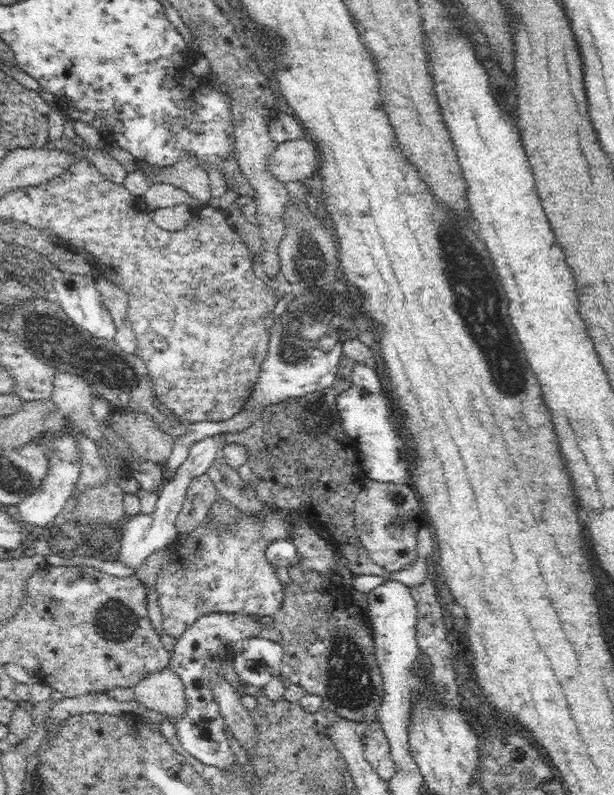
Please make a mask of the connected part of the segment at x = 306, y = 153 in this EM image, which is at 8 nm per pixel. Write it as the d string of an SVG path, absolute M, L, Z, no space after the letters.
M307 137L278 144L267 158L265 169L278 182L307 182L318 170L319 152Z

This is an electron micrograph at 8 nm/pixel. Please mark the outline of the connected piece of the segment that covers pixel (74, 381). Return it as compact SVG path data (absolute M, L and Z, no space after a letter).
M56 372L51 398L62 421L72 422L78 431L98 442L103 434L91 413L92 389L84 377L68 372Z

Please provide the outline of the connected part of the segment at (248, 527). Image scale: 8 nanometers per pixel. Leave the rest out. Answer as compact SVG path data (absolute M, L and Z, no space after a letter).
M245 513L237 518L233 527L227 529L216 529L207 516L196 528L196 532L190 533L187 539L175 539L167 547L168 564L163 565L155 585L163 621L160 626L162 632L178 639L198 618L211 612L274 616L283 604L285 586L278 580L276 568L266 558L265 550L268 545L260 529L260 519L256 515Z

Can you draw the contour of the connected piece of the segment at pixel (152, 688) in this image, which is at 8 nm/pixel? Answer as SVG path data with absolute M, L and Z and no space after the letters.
M169 668L148 674L135 688L135 701L144 708L169 716L182 718L188 705L185 687L180 676Z

